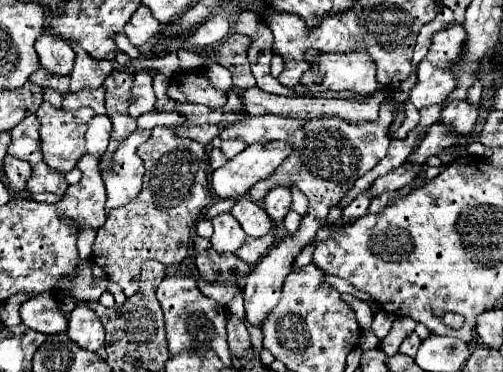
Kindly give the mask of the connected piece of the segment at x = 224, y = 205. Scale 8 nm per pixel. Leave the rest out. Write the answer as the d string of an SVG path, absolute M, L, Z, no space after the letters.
M219 199L213 207L209 207L209 209L207 209L207 219L213 219L215 215L229 211L233 205L235 205L235 199Z

